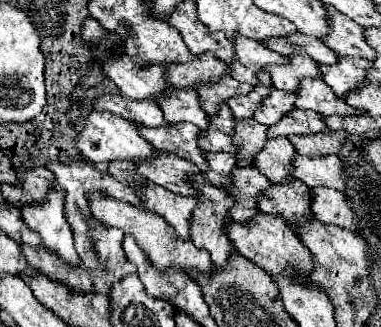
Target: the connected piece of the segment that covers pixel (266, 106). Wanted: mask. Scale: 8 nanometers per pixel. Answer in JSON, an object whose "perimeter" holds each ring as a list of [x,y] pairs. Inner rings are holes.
{"perimeter":[[[272,85],[270,95],[264,97],[260,107],[254,111],[254,121],[262,125],[274,125],[274,121],[280,121],[282,115],[286,115],[294,107],[294,93],[282,93],[282,89],[276,89]]]}

